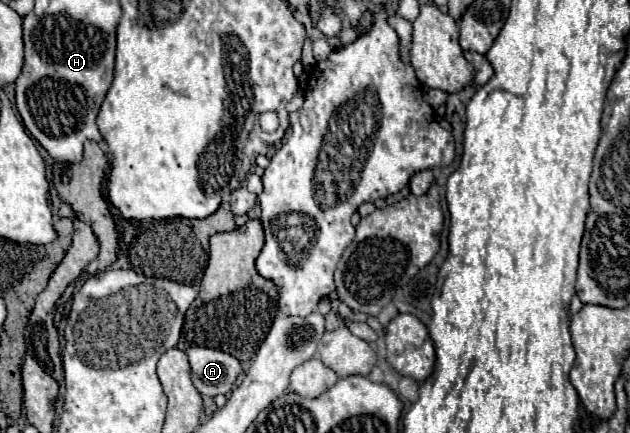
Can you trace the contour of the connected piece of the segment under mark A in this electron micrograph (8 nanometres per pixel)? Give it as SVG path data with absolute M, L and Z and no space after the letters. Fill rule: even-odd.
M190 347L186 351L192 367L192 383L202 395L216 397L218 393L230 393L242 365L230 353L210 347Z

